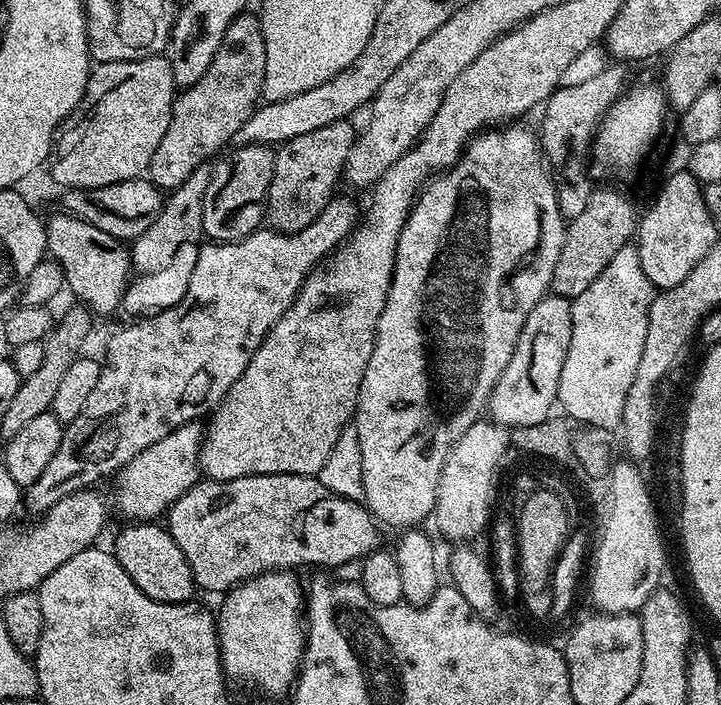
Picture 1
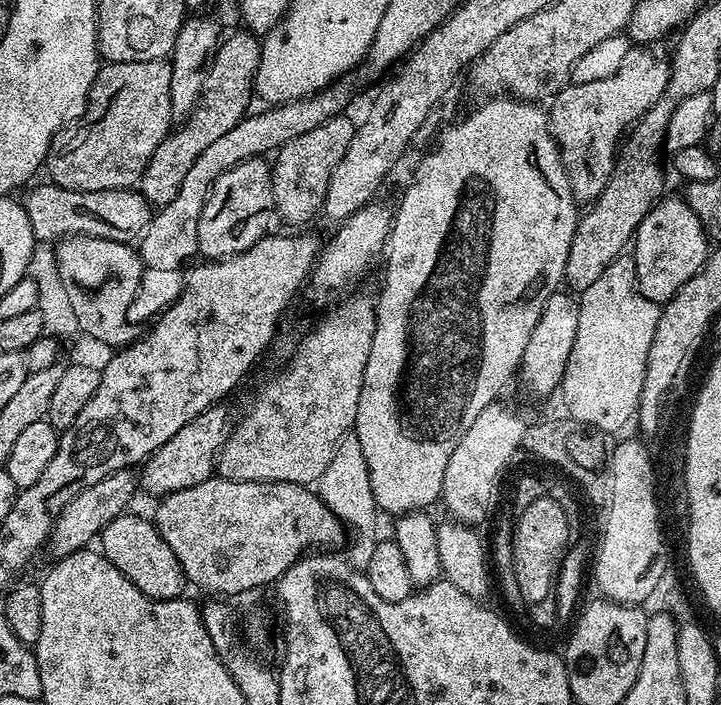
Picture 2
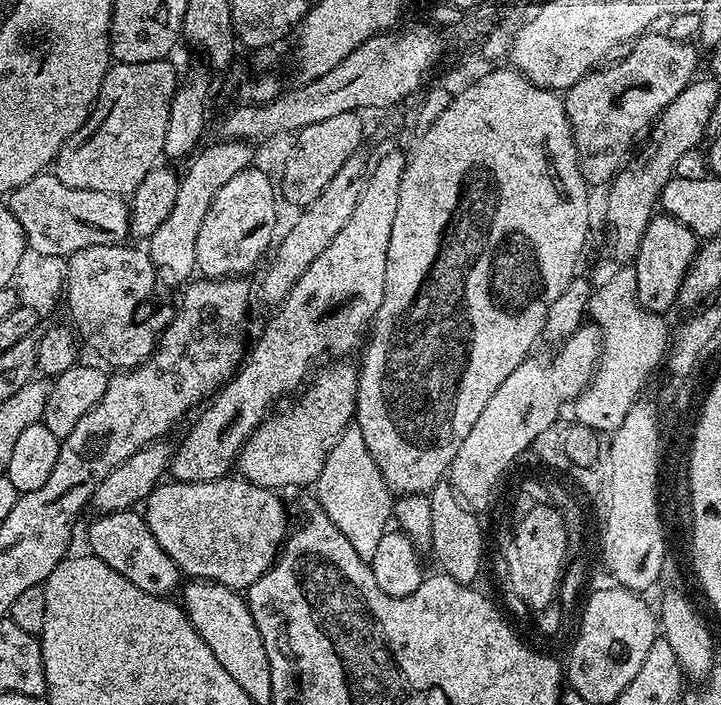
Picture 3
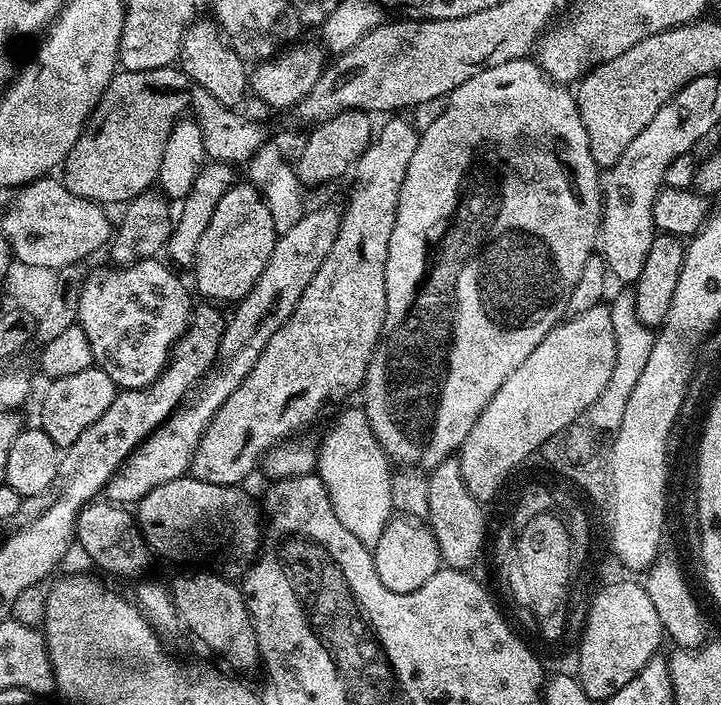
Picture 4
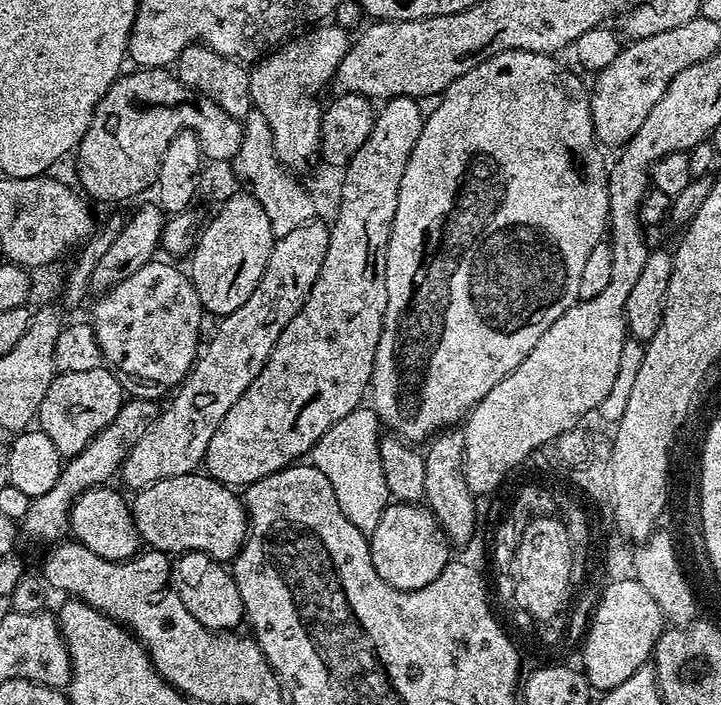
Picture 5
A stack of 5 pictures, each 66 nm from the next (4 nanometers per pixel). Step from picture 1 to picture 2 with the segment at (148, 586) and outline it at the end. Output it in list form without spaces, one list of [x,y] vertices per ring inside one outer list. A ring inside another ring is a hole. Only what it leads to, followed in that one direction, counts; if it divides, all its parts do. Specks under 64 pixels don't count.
[[[125,514],[114,518],[114,522],[110,522],[100,531],[99,551],[103,552],[111,564],[118,566],[118,570],[122,570],[122,574],[126,574],[126,578],[130,578],[130,582],[134,582],[134,586],[138,586],[138,590],[142,590],[142,594],[146,594],[151,600],[181,599],[185,595],[186,581],[178,558],[174,558],[174,550],[166,546],[166,538],[158,534],[151,519],[143,520],[140,516],[132,515]]]

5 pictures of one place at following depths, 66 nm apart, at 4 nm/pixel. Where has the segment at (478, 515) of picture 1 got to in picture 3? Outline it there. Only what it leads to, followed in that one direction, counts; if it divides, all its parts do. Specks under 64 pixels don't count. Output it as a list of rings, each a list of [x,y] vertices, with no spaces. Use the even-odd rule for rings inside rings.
[[[581,326],[557,348],[560,349],[553,356],[533,354],[522,361],[518,370],[494,390],[494,398],[486,402],[482,414],[478,414],[478,422],[474,422],[470,434],[466,434],[466,442],[462,442],[458,454],[454,454],[450,483],[460,499],[477,513],[484,514],[491,506],[500,475],[527,448],[529,451],[535,445],[542,430],[561,419],[564,404],[571,405],[591,382],[600,358],[600,329]]]

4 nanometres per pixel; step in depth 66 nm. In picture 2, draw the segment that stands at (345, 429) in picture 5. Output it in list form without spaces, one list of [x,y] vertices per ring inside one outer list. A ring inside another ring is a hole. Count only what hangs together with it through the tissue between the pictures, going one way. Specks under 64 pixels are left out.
[[[354,434],[346,435],[338,442],[334,458],[330,458],[330,466],[326,466],[326,471],[318,482],[318,494],[322,502],[330,506],[332,513],[351,529],[346,559],[350,566],[362,570],[370,562],[374,546],[378,543],[377,537],[372,537],[372,527],[376,524],[378,509],[374,490],[370,490],[370,470],[366,470],[366,454],[362,454],[362,446],[358,446],[358,438]]]

